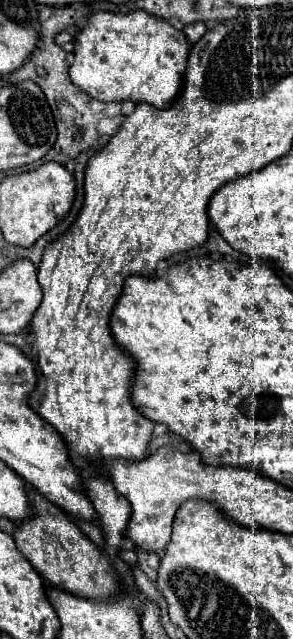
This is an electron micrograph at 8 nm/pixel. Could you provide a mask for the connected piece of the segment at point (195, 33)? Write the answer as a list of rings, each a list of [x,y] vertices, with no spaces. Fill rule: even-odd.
[[[193,23],[193,25],[185,27],[185,29],[183,29],[183,33],[187,35],[187,39],[189,39],[191,43],[197,43],[197,41],[203,37],[205,29],[207,29],[207,27],[205,27],[203,23]]]

